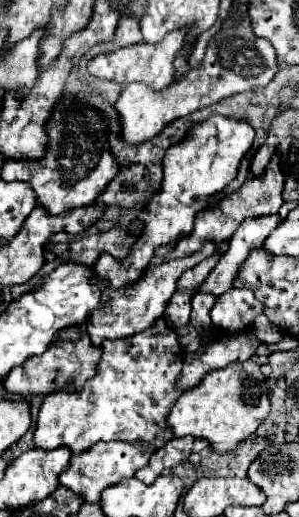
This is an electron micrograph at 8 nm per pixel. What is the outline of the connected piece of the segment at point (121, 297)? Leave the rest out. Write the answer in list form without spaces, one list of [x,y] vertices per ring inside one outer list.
[[[207,241],[207,245],[203,245],[191,257],[167,259],[167,253],[173,247],[175,245],[163,245],[163,249],[155,251],[155,257],[151,259],[151,269],[147,269],[147,273],[143,273],[143,281],[139,281],[139,285],[135,285],[135,289],[115,289],[115,301],[111,301],[111,309],[95,309],[91,313],[91,317],[87,317],[87,333],[93,341],[93,345],[101,345],[101,341],[105,341],[105,339],[123,339],[123,337],[141,333],[143,329],[153,325],[165,313],[165,307],[177,289],[177,279],[181,277],[181,273],[195,267],[203,259],[211,257],[211,253],[215,253],[215,245],[211,245],[211,241]]]

